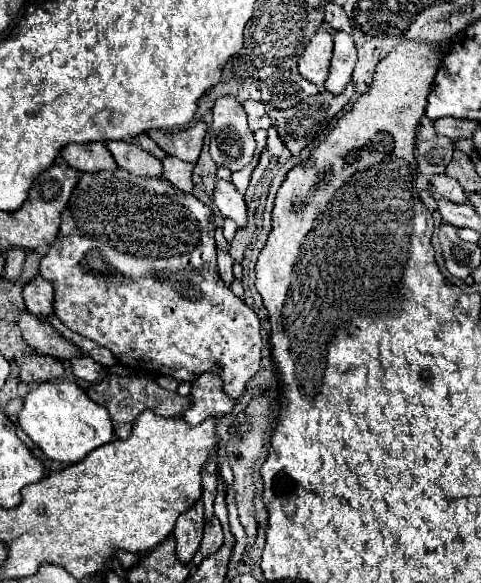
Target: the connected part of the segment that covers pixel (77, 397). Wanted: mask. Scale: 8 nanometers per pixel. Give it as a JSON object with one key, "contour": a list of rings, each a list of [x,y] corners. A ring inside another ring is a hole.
{"contour":[[[49,381],[31,389],[19,413],[19,425],[47,457],[61,463],[77,463],[89,451],[113,441],[113,423],[107,409],[91,401],[85,389],[71,381]]]}

